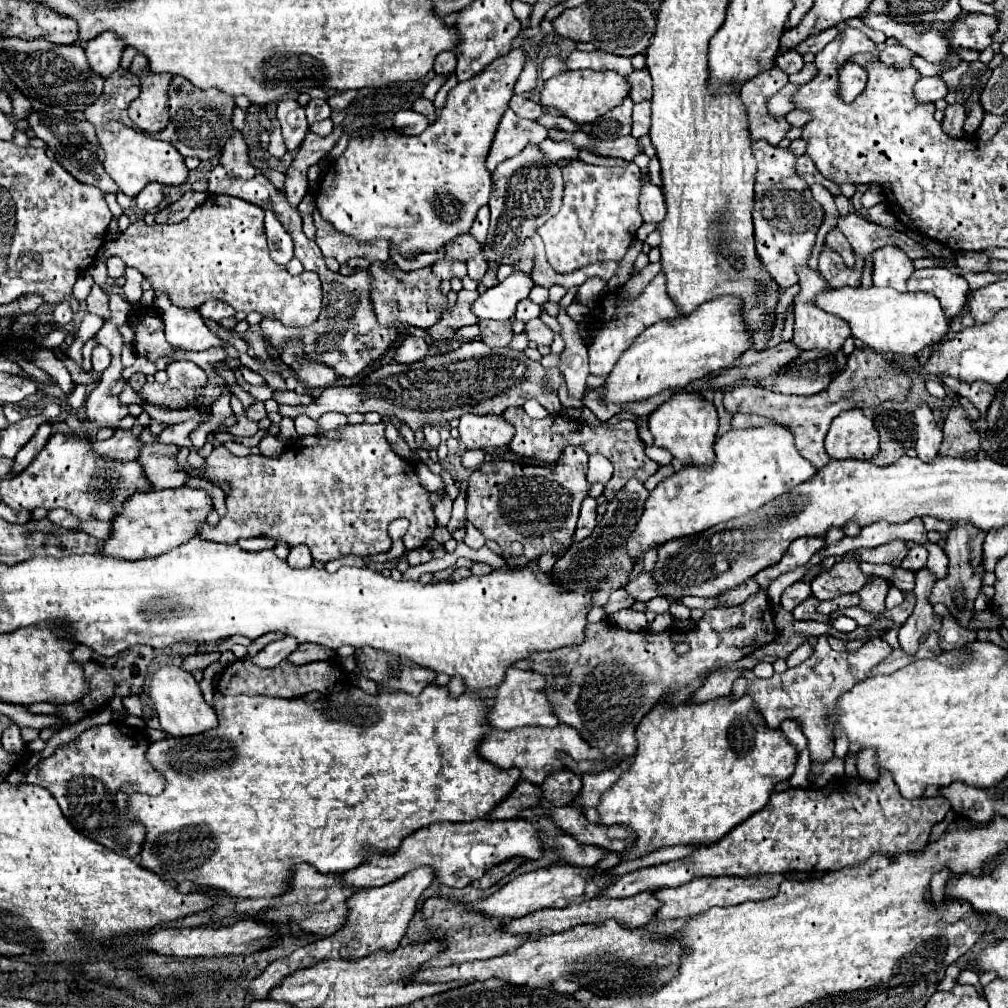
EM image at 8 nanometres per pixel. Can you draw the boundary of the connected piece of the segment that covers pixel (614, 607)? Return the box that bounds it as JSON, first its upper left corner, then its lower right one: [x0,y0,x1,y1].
[606,589,636,615]

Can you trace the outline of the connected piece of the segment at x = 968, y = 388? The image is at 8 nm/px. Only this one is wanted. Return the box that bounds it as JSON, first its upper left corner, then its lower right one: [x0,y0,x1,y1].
[938,375,996,413]

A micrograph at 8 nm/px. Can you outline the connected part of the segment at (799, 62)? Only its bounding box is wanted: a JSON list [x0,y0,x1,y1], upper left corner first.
[776,51,804,73]

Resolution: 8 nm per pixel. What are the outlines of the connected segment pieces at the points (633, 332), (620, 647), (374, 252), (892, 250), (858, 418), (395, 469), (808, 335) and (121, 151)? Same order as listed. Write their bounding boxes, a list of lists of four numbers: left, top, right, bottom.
[[588,271,678,375],[528,539,824,759],[314,211,390,263],[874,245,914,291],[826,409,878,461],[200,423,436,563],[792,267,850,351],[96,123,188,197]]

